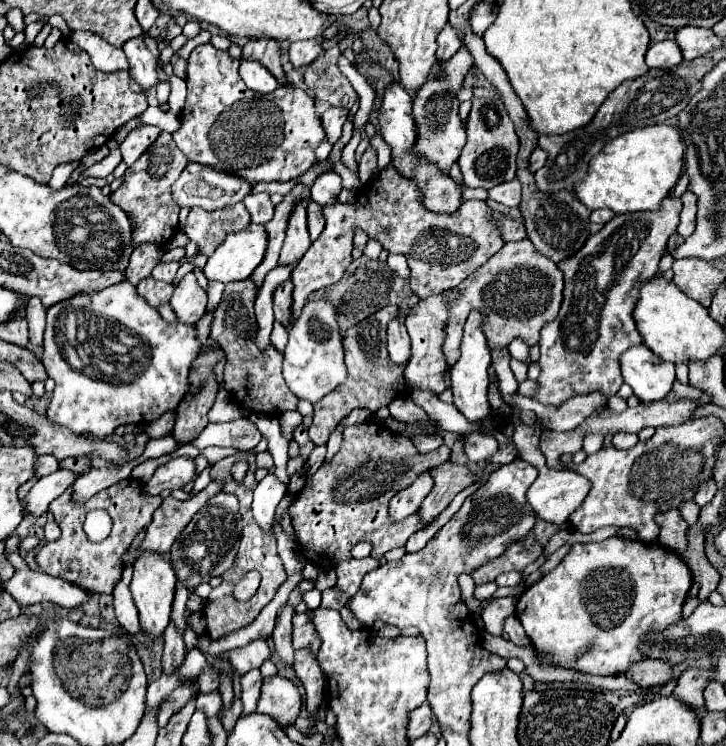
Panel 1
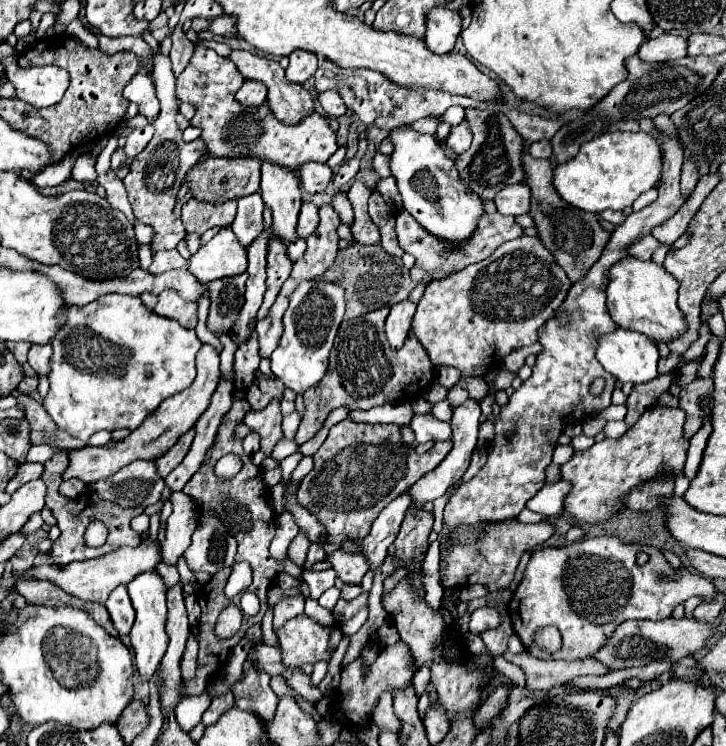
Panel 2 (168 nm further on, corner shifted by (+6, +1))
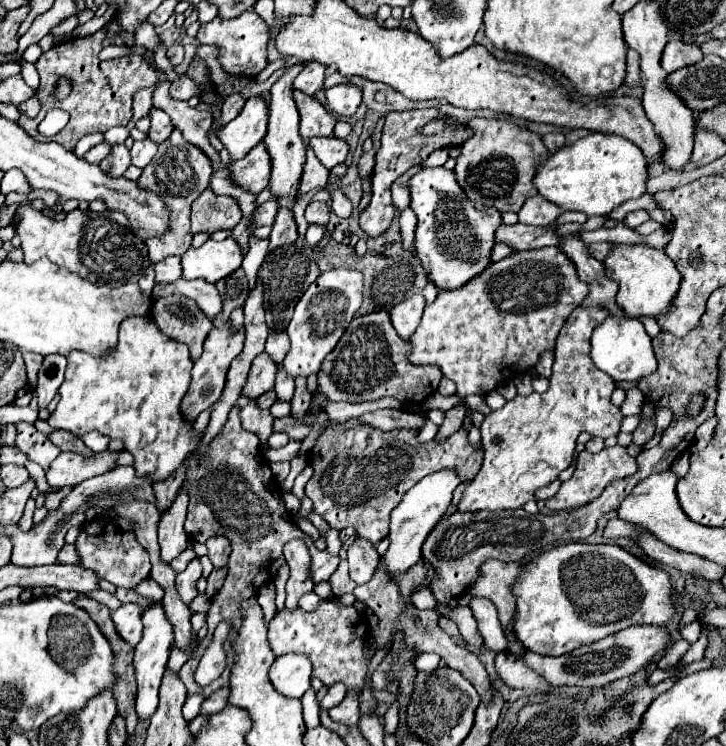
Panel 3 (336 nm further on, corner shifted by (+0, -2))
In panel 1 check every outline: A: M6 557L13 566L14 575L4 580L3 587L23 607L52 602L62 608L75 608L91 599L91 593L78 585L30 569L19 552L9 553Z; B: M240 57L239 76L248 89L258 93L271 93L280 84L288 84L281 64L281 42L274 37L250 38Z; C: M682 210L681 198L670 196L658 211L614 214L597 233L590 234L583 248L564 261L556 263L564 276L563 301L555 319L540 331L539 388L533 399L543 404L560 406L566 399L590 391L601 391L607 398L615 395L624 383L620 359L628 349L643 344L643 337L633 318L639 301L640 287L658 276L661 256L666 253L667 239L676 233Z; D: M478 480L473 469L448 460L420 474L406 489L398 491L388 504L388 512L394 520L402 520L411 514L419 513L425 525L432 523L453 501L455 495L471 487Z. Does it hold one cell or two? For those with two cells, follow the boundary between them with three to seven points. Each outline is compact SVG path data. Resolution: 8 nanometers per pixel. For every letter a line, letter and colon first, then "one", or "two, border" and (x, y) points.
A: one
B: two, border (240, 60), (247, 58), (259, 60), (280, 83)
C: one
D: two, border (429, 472), (433, 484), (420, 503), (417, 509), (418, 512)

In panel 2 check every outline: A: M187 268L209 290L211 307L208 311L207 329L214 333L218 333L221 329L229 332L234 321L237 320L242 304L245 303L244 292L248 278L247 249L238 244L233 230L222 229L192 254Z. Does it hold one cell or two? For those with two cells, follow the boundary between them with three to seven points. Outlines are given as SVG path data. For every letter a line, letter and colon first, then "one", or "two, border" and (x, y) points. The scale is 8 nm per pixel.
A: two, border (245, 272), (213, 279), (206, 285)

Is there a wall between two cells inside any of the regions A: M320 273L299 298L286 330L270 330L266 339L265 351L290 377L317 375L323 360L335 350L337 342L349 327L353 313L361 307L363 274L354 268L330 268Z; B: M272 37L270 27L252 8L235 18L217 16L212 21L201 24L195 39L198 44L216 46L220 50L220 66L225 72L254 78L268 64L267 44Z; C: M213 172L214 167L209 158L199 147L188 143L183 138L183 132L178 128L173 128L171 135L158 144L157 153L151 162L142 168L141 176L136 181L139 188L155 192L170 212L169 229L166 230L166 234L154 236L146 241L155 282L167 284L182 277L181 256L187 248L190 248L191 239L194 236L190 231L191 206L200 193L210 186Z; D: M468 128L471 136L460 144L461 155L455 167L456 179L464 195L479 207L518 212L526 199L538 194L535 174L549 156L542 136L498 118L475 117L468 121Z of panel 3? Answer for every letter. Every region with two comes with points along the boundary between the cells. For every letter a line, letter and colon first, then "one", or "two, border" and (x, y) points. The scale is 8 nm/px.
A: two, border (286, 330), (289, 348), (280, 363)
B: one
C: two, border (180, 256), (169, 255), (163, 260), (152, 264)
D: one

